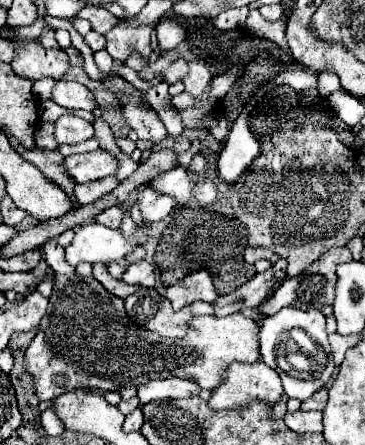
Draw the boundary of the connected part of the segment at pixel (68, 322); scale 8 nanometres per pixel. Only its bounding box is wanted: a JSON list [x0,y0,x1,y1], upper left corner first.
[25,275,259,401]

